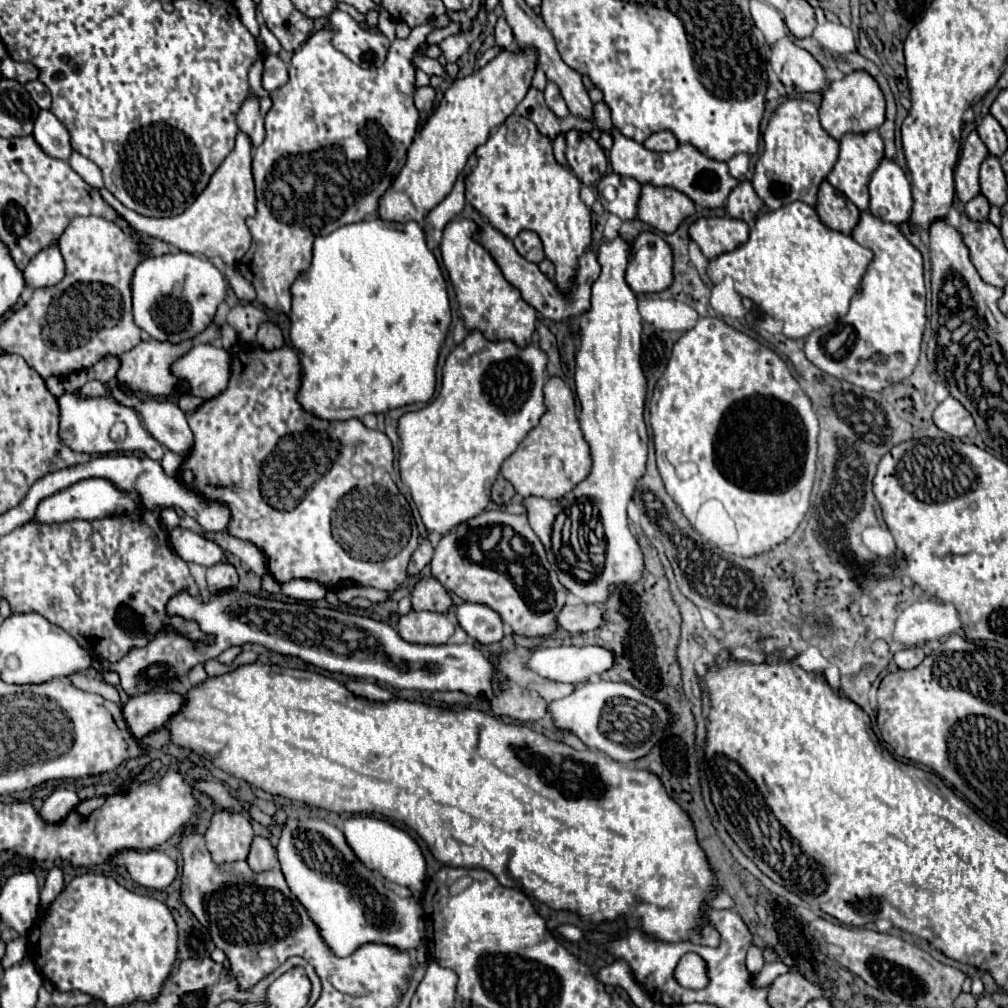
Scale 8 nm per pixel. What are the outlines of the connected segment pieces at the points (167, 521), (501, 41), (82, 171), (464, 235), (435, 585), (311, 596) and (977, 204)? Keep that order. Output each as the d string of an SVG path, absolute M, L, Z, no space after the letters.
M172 508L162 510L162 512L160 512L160 520L162 520L162 524L166 526L166 530L168 530L168 532L170 532L170 530L174 530L174 528L178 526L178 522L180 522L178 514L176 514Z
M498 18L498 24L496 24L496 32L494 32L494 38L496 38L496 44L500 48L514 48L514 34L512 34L512 28L508 26L506 18Z
M74 152L68 162L70 162L70 166L72 166L92 188L96 188L96 190L104 188L102 172L100 172L100 168L98 168L94 162L90 162L88 158L84 158L84 156L78 154L78 152Z
M458 218L444 228L440 244L442 260L456 290L456 300L460 306L464 326L468 332L482 332L484 338L488 338L490 342L512 340L516 342L516 346L524 348L532 342L532 334L536 332L536 310L522 300L520 292L512 284L506 282L494 258L478 242L474 242L472 236L476 230L476 222Z
M420 580L412 592L412 608L416 612L428 610L428 612L438 612L438 614L446 614L452 608L452 598L450 594L444 590L444 586L436 580Z
M292 580L284 584L282 594L300 602L316 602L326 596L326 588L314 580Z
M978 194L976 198L972 198L972 202L966 204L966 214L972 220L986 220L988 218L988 210L990 210L990 204L984 198L984 194Z

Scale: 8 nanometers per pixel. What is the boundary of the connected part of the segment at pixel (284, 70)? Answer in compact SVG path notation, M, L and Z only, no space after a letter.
M268 54L264 58L264 72L262 72L262 88L272 92L288 82L288 66L278 58Z

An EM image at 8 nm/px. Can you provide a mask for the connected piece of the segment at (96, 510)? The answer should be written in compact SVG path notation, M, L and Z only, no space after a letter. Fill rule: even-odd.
M86 478L80 480L48 498L44 498L38 504L36 510L36 520L44 522L44 524L54 524L54 522L68 522L68 520L96 520L96 518L104 518L104 516L120 516L120 514L130 514L134 508L138 506L138 502L128 494L122 492L116 484L112 484L106 478Z

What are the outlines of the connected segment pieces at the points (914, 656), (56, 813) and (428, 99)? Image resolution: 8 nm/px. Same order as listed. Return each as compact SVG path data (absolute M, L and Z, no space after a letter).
M906 648L894 654L894 662L898 664L900 670L912 670L916 668L920 662L924 660L924 652L922 648Z
M54 790L46 800L40 810L40 816L48 824L62 822L76 806L80 804L78 796L64 796L64 790Z
M424 86L424 88L418 88L416 94L414 94L414 104L418 110L424 110L424 112L430 112L432 106L434 106L434 96L436 92L430 88L430 86Z

